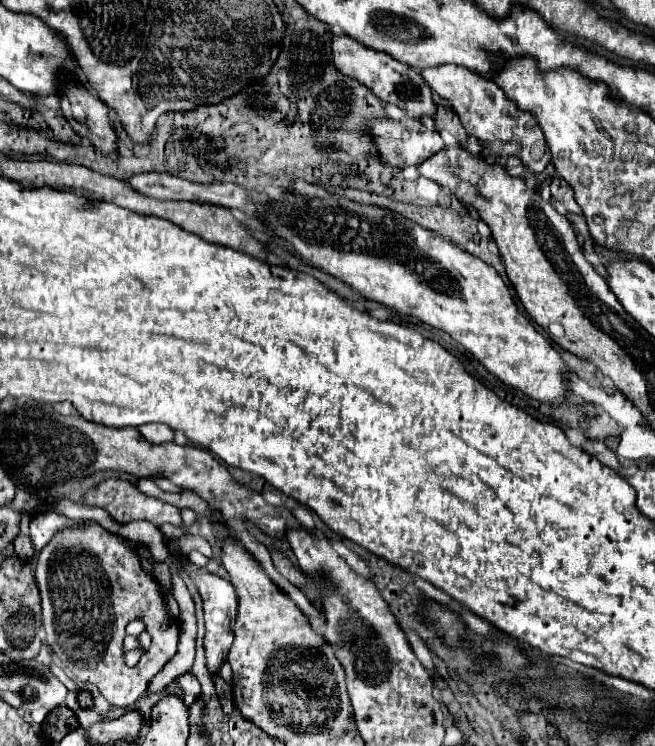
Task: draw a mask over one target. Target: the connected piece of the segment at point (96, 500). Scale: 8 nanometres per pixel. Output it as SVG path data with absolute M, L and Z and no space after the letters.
M109 478L109 480L103 480L99 482L97 486L89 488L85 494L83 494L83 502L87 506L99 506L103 508L117 524L129 524L131 520L139 520L139 518L145 518L149 520L151 524L155 524L157 528L161 528L165 522L173 524L173 526L181 526L181 512L179 508L171 506L171 504L165 504L157 498L149 498L145 494L141 494L133 482L125 480L125 478Z

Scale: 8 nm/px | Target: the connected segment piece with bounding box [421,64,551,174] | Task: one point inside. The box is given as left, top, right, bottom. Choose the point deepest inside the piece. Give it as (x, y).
(486, 113)

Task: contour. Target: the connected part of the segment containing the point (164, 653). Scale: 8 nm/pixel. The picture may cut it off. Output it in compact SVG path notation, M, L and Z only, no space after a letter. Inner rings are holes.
M85 522L85 528L63 528L41 550L35 580L43 600L47 644L55 656L77 680L81 676L81 680L95 684L111 706L129 708L135 704L147 692L151 678L175 656L179 626L165 614L165 602L153 578L141 570L123 538L95 522ZM131 620L143 620L153 638L147 654L135 666L127 666L123 658L125 626Z

